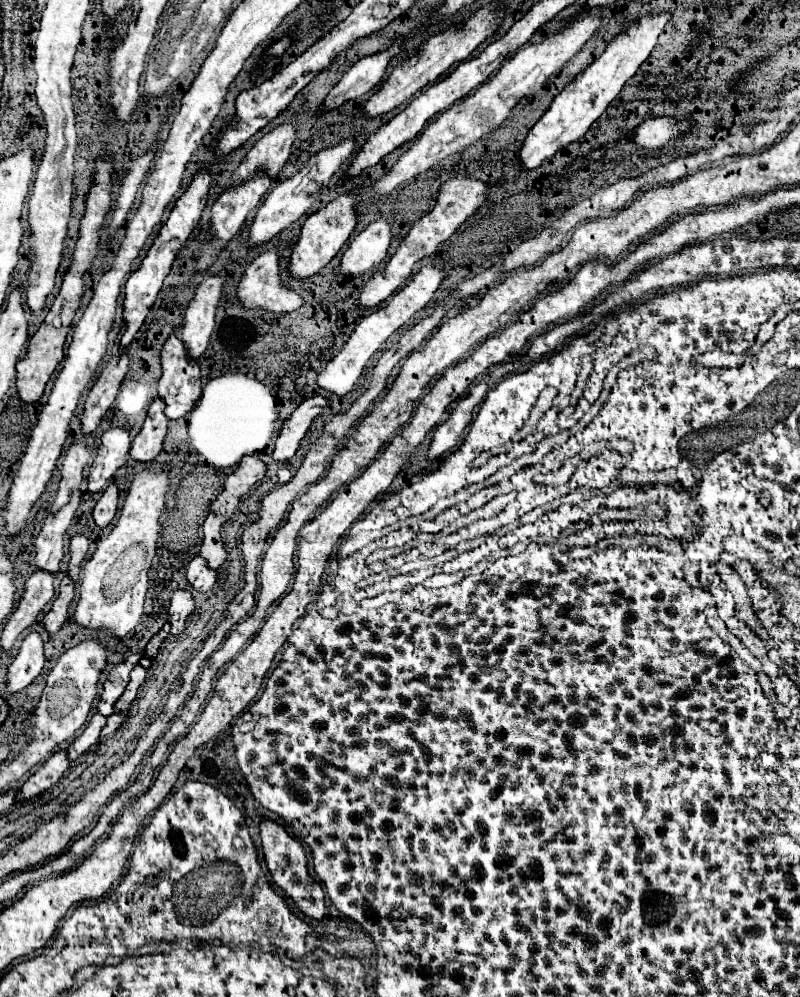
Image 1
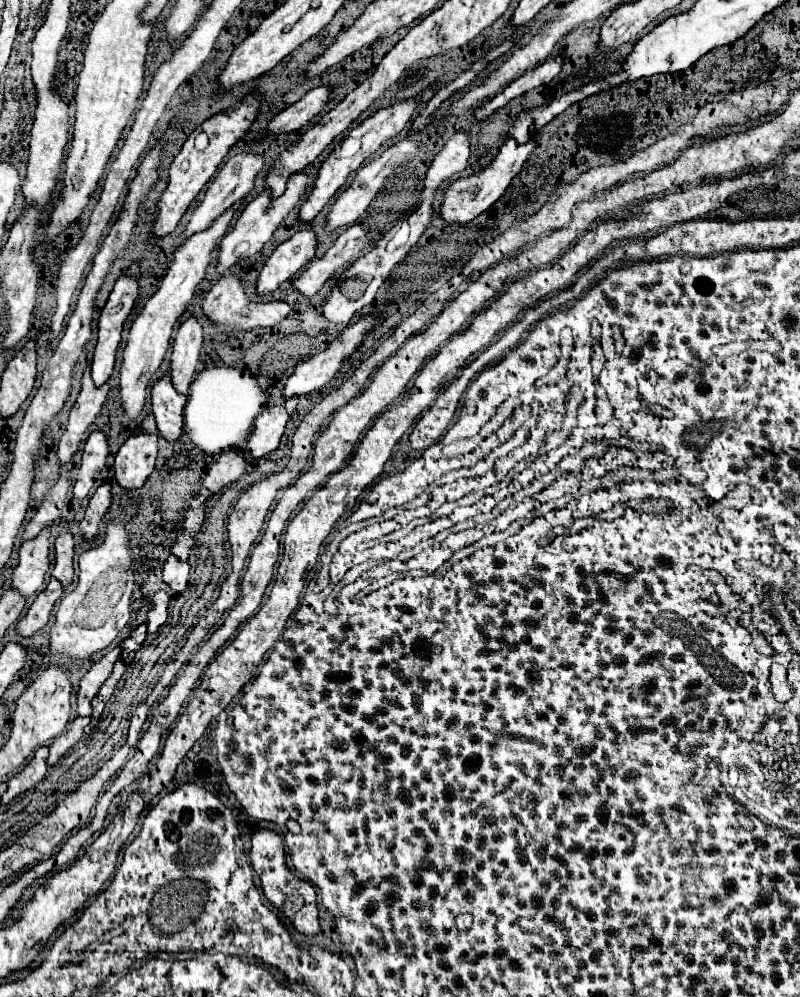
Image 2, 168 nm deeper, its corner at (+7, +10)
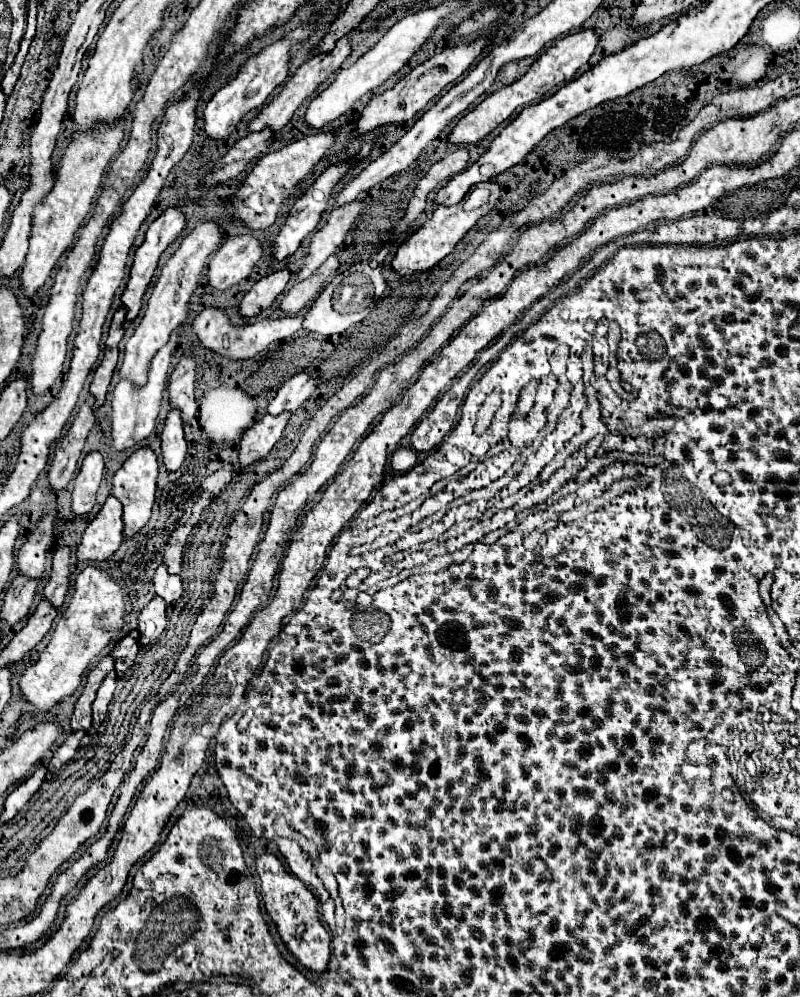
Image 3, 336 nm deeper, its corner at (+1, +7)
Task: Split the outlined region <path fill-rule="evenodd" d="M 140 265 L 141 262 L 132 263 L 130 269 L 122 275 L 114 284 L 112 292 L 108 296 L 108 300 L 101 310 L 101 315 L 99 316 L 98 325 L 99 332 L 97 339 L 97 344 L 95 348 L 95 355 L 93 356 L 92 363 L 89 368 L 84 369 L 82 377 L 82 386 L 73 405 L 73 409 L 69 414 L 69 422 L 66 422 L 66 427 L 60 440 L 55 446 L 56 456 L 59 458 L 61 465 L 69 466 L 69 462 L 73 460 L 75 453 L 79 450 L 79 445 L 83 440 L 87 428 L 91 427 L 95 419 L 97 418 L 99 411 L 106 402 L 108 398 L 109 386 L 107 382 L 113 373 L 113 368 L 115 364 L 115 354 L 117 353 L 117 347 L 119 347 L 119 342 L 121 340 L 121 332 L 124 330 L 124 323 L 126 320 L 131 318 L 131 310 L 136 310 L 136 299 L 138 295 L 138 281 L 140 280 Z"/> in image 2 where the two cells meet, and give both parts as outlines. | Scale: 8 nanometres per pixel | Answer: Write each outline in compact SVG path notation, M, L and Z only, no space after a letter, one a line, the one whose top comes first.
M141 262L132 263L130 269L122 275L114 284L112 292L108 296L108 300L101 310L101 315L99 316L98 325L99 332L97 339L97 344L95 348L95 355L93 356L92 363L89 366L91 371L91 377L94 382L94 386L102 387L107 384L110 376L113 373L113 368L115 364L115 354L117 353L117 347L119 347L119 342L121 340L121 332L124 330L124 323L126 320L131 318L131 310L136 310L136 299L138 295L138 281L140 280L140 265Z
M89 368L84 369L82 379L81 392L70 411L69 422L66 422L64 432L55 446L59 462L66 467L78 452L87 428L95 422L110 389L107 384L102 387L94 386Z

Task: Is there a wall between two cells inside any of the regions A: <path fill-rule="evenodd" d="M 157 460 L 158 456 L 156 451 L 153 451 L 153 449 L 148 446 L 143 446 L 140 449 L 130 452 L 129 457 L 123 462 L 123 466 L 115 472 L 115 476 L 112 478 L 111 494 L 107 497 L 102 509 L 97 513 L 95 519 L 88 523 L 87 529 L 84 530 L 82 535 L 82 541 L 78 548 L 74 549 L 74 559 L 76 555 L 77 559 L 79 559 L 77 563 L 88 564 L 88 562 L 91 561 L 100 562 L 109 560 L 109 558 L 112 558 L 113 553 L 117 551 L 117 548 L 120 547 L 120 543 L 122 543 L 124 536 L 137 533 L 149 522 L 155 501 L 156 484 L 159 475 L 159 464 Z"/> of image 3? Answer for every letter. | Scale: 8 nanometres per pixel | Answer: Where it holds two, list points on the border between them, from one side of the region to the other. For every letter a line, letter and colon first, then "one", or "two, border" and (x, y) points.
A: two, border (110, 494), (121, 503), (122, 533), (124, 535)

